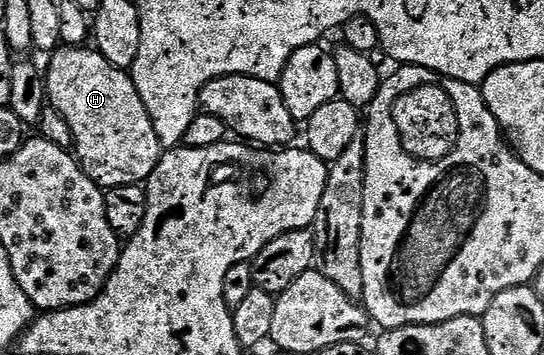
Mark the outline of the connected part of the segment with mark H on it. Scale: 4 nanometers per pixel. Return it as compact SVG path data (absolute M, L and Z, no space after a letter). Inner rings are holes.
M63 46L50 53L51 65L45 68L45 87L50 107L57 111L69 122L69 130L73 141L73 152L79 161L79 165L85 170L89 178L93 178L100 188L116 188L126 184L142 185L153 174L161 155L161 145L157 138L157 130L153 130L153 121L149 118L149 110L145 110L145 102L141 102L141 94L137 94L137 86L133 86L130 75L124 69L113 66L101 53L91 46Z

